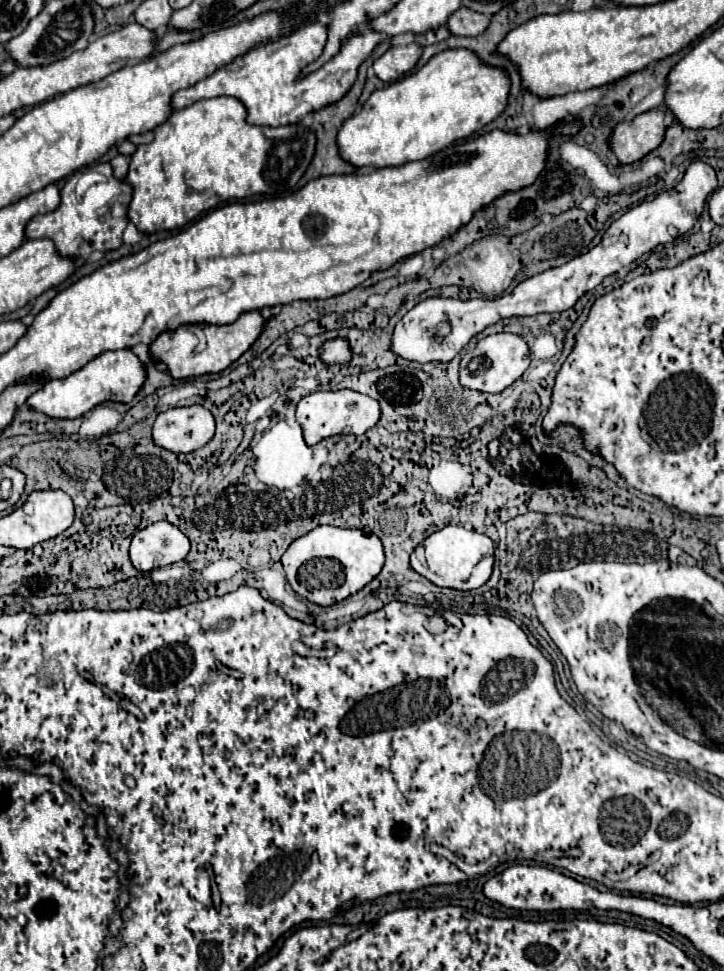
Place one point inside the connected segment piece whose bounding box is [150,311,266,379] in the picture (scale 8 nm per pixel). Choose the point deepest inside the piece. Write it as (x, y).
(226, 343)

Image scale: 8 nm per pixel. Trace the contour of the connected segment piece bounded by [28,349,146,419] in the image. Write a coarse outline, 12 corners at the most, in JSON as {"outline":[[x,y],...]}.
{"outline":[[106,351],[28,397],[36,411],[76,419],[100,403],[130,403],[146,367]]}

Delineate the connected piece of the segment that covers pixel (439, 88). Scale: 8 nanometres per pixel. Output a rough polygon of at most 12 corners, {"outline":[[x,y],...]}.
{"outline":[[466,49],[374,91],[354,167],[428,159],[496,119],[510,81]]}

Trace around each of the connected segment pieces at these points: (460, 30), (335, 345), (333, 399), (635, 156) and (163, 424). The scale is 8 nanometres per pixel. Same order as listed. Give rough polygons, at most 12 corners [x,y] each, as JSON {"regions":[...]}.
{"regions":[[[460,7],[450,19],[452,35],[475,37],[490,25],[484,13]],[[344,338],[327,340],[320,350],[328,365],[346,364],[352,351]],[[350,389],[300,399],[304,441],[364,435],[380,421],[378,401]],[[664,111],[622,121],[610,135],[620,165],[642,161],[664,139]],[[202,405],[158,413],[154,443],[176,455],[214,439]]]}

